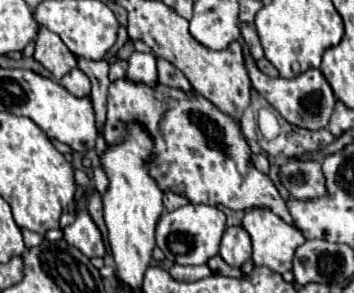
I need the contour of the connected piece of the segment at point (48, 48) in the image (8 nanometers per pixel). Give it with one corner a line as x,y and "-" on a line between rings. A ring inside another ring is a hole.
40,28
38,38
36,38
36,50
34,58
52,72
56,80
60,80
64,74
76,68
76,58
74,54
66,48
66,44
60,40
58,34
50,32
48,28

